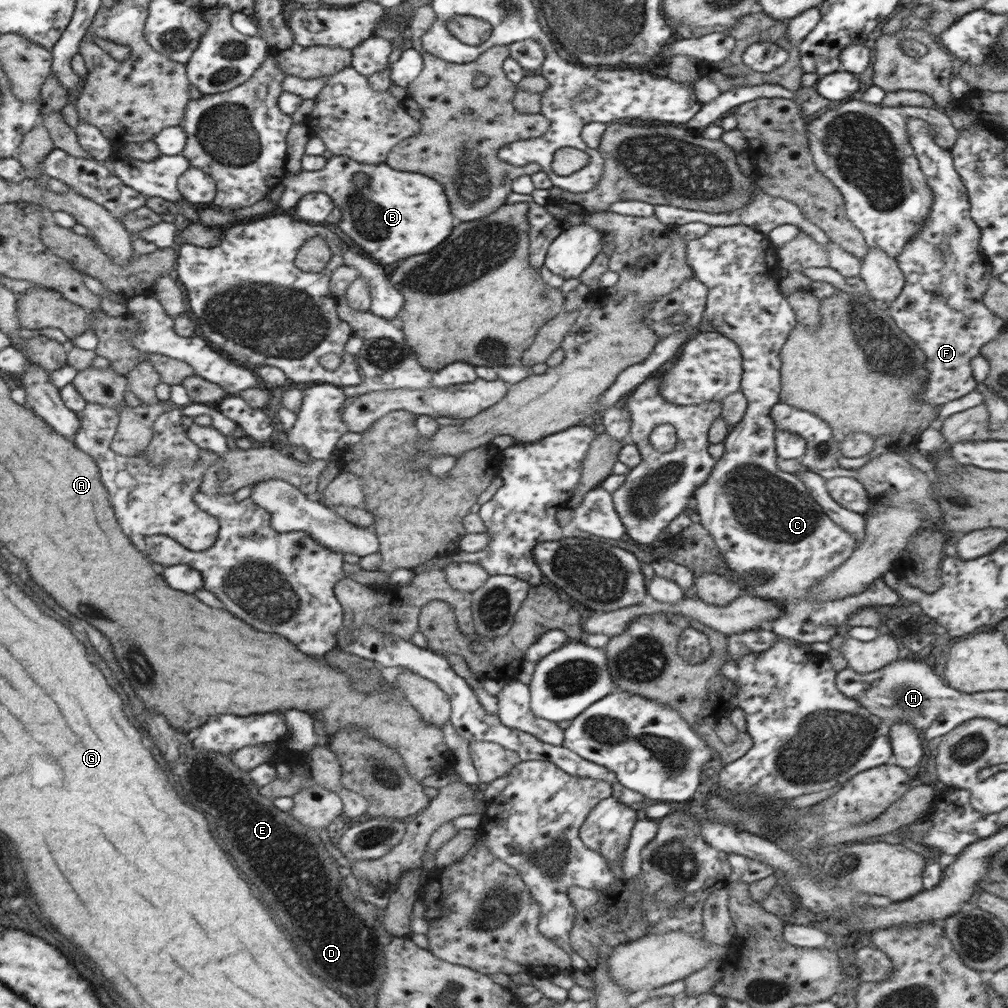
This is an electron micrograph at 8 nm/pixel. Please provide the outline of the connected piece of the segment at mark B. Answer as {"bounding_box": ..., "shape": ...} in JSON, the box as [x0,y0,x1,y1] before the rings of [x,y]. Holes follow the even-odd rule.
{"bounding_box":[279,156,458,265],"shape":[[[332,156],[328,159],[325,168],[314,172],[304,171],[293,178],[286,176],[282,185],[283,193],[280,196],[279,206],[283,209],[295,208],[300,197],[306,193],[322,192],[328,194],[334,202],[334,206],[340,208],[342,216],[339,220],[339,227],[342,232],[346,232],[350,239],[354,241],[364,252],[381,265],[392,264],[396,260],[404,260],[414,254],[424,254],[438,246],[458,224],[454,216],[450,214],[450,206],[446,200],[446,194],[442,186],[424,176],[424,174],[414,174],[413,171],[393,170],[386,163],[378,165],[361,164],[347,158],[346,156]],[[361,173],[369,181],[365,186],[359,186],[354,181],[354,176]]]}

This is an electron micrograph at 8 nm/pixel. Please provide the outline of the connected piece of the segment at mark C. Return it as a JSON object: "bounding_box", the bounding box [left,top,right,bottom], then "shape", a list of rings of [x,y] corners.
{"bounding_box":[686,226,900,642],"shape":[[[712,226],[710,232],[686,244],[686,261],[694,270],[695,277],[708,289],[703,316],[716,332],[733,340],[740,348],[744,360],[741,392],[747,398],[747,409],[742,420],[731,427],[723,441],[723,455],[716,459],[712,474],[706,478],[706,482],[702,482],[698,490],[694,490],[691,500],[696,501],[700,524],[704,525],[714,539],[728,568],[734,574],[740,574],[745,581],[747,595],[783,603],[783,614],[769,624],[771,631],[791,642],[829,642],[854,612],[863,607],[894,606],[900,596],[886,585],[882,577],[872,582],[861,594],[846,596],[841,600],[817,602],[811,596],[813,586],[846,562],[858,544],[854,535],[848,534],[844,527],[830,520],[798,476],[780,470],[777,465],[777,428],[774,426],[774,419],[770,417],[770,410],[780,400],[780,350],[797,322],[788,299],[779,290],[782,268],[777,260],[776,248],[765,233],[749,226]]]}

